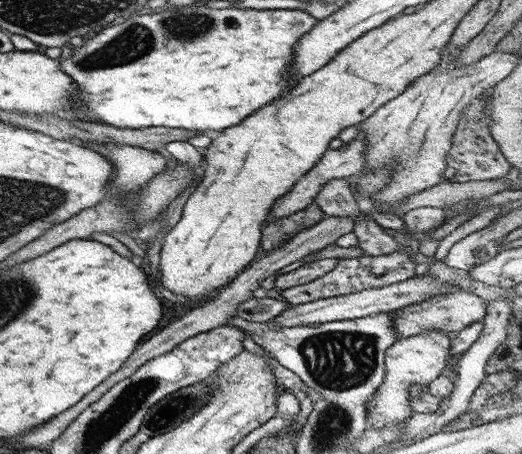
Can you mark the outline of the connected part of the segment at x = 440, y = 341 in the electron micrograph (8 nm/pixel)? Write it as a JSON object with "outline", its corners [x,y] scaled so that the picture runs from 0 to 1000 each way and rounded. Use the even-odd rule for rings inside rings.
{"outline":[[[820,727],[785,744],[762,744],[739,771],[736,808],[739,828],[732,848],[713,868],[716,885],[705,885],[703,930],[709,941],[736,941],[747,932],[774,927],[791,912],[785,896],[784,852],[801,844],[816,855],[831,835],[849,824],[858,795],[858,773],[866,749],[851,727]]]}

